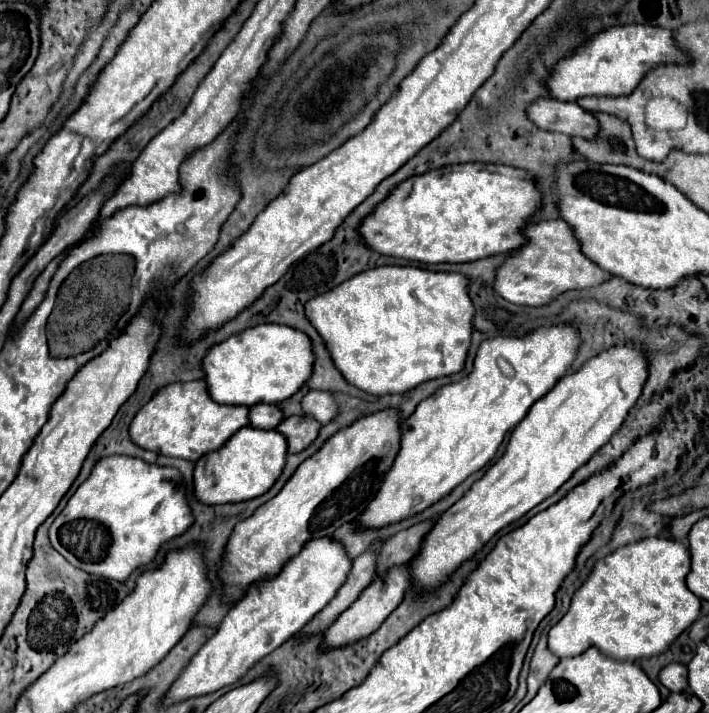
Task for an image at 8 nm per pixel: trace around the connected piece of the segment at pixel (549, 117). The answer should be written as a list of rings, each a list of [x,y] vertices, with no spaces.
[[[551,97],[535,99],[535,103],[527,107],[527,117],[543,131],[557,131],[569,137],[593,139],[599,131],[599,123],[589,111],[581,109],[577,103]]]

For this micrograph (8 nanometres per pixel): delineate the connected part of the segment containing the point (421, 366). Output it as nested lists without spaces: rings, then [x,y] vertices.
[[[411,265],[377,267],[375,271],[353,275],[347,283],[335,287],[335,291],[319,295],[319,299],[311,299],[307,303],[307,319],[321,335],[335,367],[347,383],[371,395],[405,393],[423,381],[463,369],[473,331],[473,303],[467,295],[467,283],[469,279],[461,273],[427,271]]]

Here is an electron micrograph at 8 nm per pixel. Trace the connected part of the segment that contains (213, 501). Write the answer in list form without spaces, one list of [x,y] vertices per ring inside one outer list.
[[[251,425],[243,427],[231,437],[227,447],[219,451],[211,451],[199,463],[195,463],[193,481],[195,481],[195,497],[207,505],[221,505],[221,503],[237,503],[247,501],[253,497],[263,495],[281,475],[287,455],[287,443],[283,435],[275,429],[255,429]]]

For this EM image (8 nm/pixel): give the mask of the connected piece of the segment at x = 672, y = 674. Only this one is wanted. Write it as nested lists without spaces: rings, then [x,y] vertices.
[[[669,663],[661,669],[659,681],[669,689],[669,691],[685,691],[689,687],[687,683],[687,667],[683,663]]]

